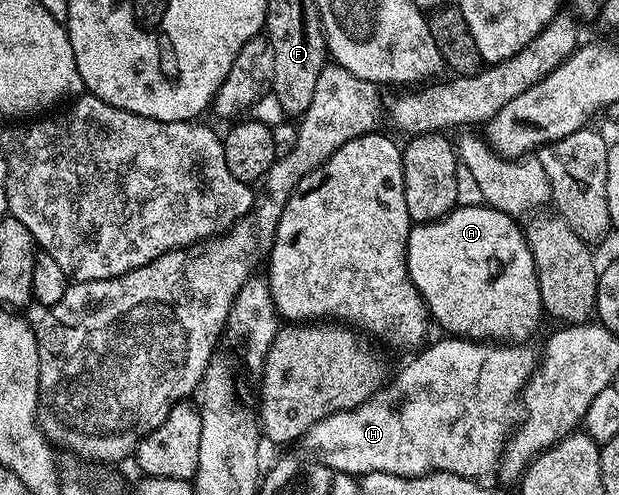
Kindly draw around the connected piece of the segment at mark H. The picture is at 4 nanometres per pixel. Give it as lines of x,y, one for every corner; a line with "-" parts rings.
449,336
448,341
436,341
421,348
416,357
392,382
376,390
366,403
341,413
332,413
314,423
310,440
320,449
319,464
328,465
339,473
363,475
382,471
403,477
418,477
423,473
453,473
473,479
484,476
500,461
509,436
508,416
512,404
517,404
522,390
538,361
520,343
481,343

